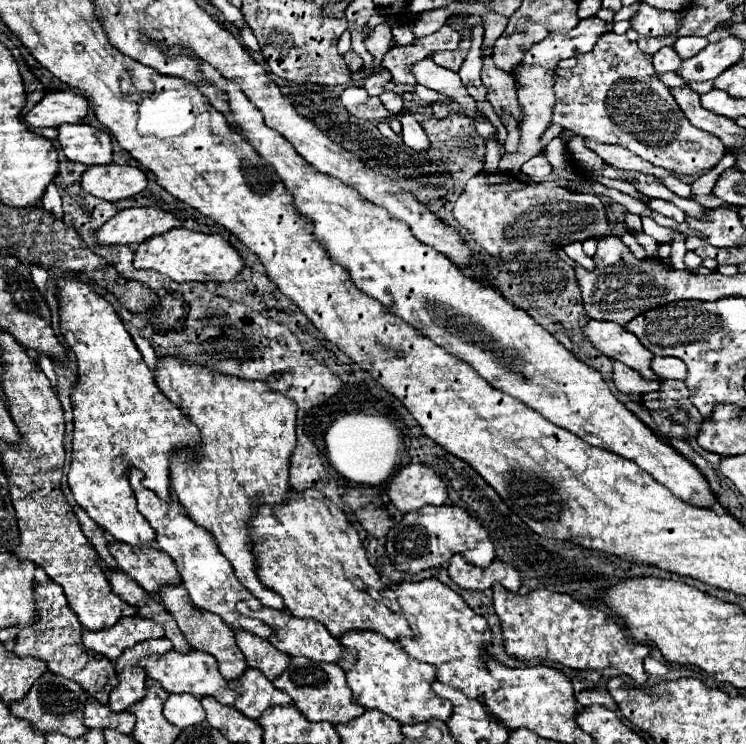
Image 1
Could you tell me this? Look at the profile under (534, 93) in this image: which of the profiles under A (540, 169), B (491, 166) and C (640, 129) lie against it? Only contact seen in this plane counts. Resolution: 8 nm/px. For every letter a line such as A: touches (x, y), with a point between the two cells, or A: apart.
A: touches (530, 158)
B: touches (498, 163)
C: touches (554, 98)

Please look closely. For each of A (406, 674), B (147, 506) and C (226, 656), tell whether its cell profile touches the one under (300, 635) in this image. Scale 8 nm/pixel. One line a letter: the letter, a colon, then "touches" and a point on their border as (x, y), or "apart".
A: touches (342, 644)
B: touches (268, 625)
C: apart

